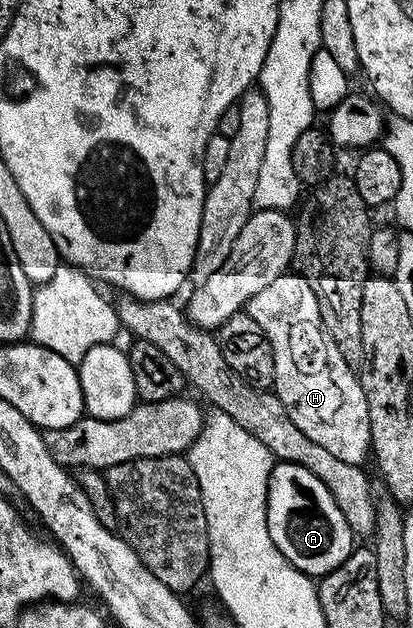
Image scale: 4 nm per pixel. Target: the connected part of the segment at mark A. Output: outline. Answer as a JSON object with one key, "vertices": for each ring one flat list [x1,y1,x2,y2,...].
{"vertices":[[276,462,273,481,267,486,267,528,285,561,316,581,341,569,357,550,357,536,329,489,301,465]]}

